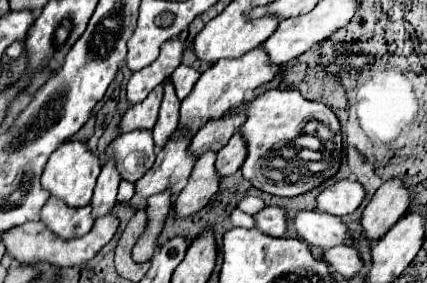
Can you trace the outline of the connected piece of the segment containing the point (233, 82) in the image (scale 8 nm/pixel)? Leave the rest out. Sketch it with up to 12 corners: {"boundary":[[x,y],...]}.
{"boundary":[[263,48],[219,60],[181,102],[179,126],[197,134],[281,68]]}

